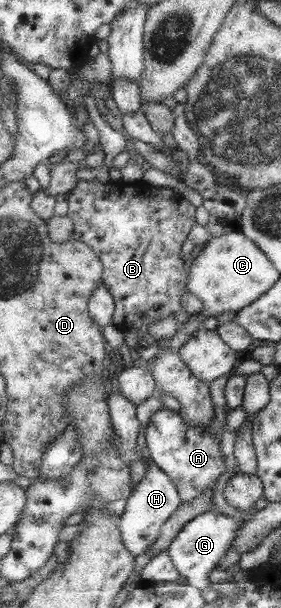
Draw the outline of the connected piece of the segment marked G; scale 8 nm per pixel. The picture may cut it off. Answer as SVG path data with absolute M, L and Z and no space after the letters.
M212 510L196 516L194 520L184 526L167 551L181 576L187 578L190 586L200 590L210 588L210 584L212 584L208 579L210 572L219 569L221 560L228 554L228 551L233 549L234 540L237 540L236 536L242 525L241 520Z

